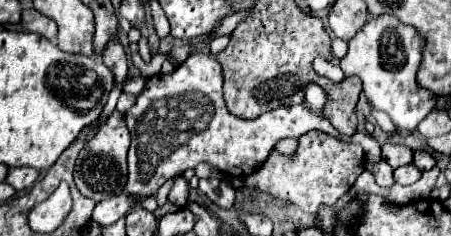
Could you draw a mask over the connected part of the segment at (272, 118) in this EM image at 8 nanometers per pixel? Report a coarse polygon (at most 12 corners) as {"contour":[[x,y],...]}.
{"contour":[[191,53],[153,75],[125,113],[127,193],[213,165],[243,179],[273,145],[341,135],[317,83],[257,119],[227,111],[219,61]]}

